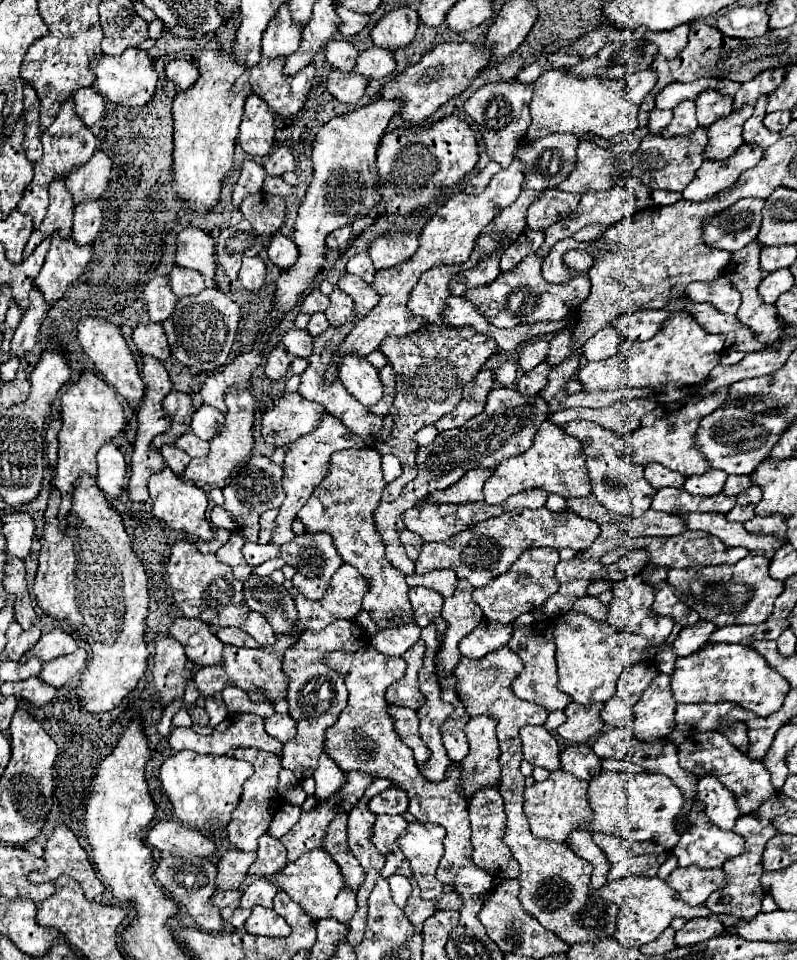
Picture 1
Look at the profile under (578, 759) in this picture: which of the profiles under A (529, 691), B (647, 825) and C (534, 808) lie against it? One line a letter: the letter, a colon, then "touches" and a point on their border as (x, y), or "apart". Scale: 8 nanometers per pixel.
A: apart
B: touches (595, 775)
C: touches (572, 775)

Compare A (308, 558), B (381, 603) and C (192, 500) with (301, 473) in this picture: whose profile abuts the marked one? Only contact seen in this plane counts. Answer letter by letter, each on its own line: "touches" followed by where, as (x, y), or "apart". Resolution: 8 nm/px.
A: touches (288, 541)
B: touches (325, 476)
C: apart

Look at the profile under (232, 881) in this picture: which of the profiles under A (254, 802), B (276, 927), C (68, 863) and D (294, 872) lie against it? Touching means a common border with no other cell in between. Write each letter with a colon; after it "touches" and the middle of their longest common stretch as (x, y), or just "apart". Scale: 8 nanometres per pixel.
A: touches (245, 850)
B: apart
C: apart
D: apart

